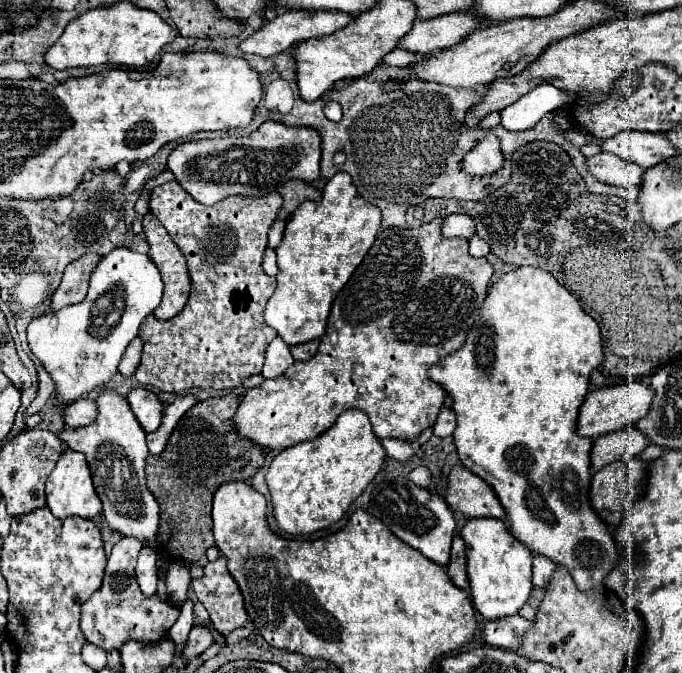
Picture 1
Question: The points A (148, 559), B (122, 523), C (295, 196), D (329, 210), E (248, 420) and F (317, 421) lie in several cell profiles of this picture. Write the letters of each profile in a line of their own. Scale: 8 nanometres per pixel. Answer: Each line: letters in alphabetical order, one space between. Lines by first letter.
A
B
C
D
E F

